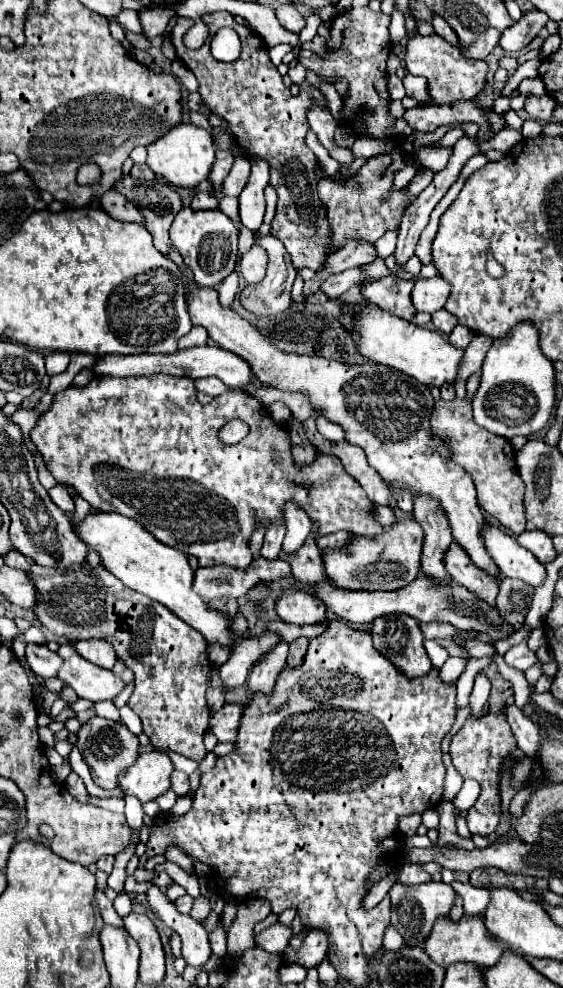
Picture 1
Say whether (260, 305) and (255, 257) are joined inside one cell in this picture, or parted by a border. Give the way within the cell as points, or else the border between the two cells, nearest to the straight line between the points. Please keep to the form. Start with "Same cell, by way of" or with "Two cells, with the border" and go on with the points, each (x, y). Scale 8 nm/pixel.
Two cells, with the border (243, 283), (257, 284), (266, 275), (268, 256), (266, 256), (266, 251), (261, 245), (255, 242)

